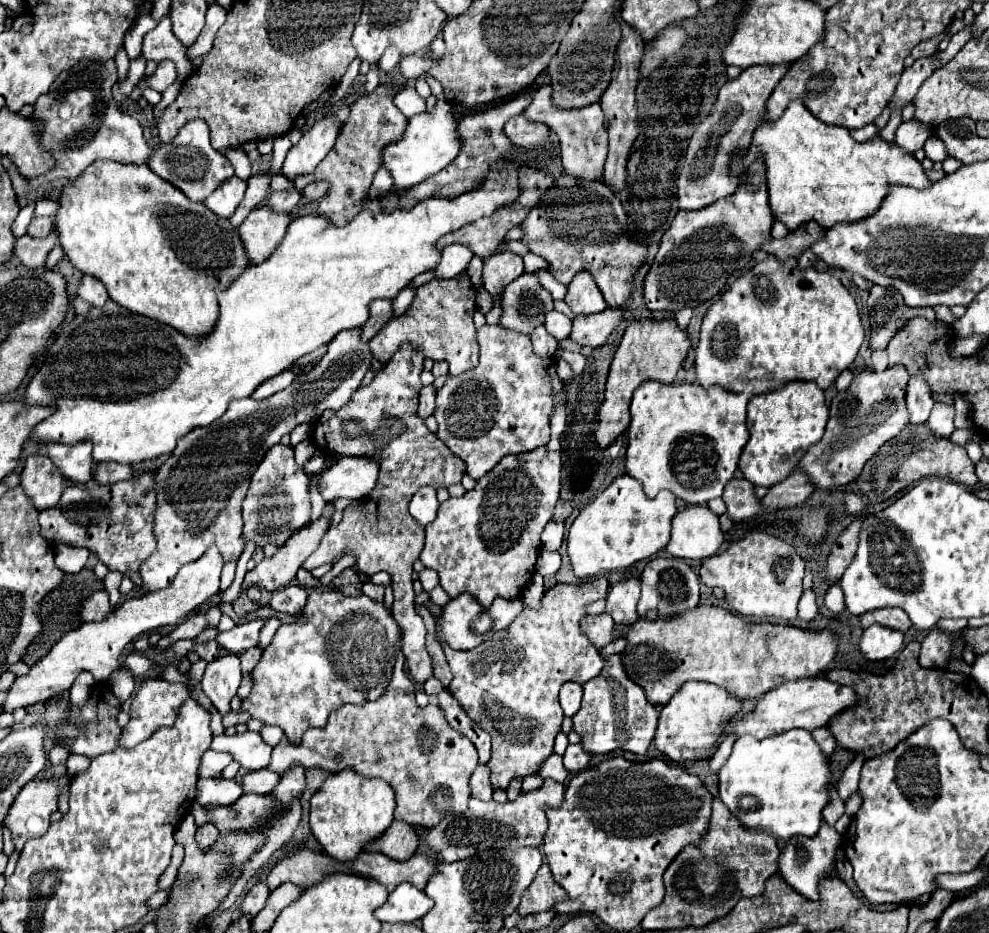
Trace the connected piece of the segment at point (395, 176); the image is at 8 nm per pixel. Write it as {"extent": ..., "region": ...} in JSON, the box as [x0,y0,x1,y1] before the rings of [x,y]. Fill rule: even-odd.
{"extent":[382,74,460,191],"region":[[[427,74],[425,79],[432,94],[438,99],[436,109],[432,113],[420,113],[420,115],[410,117],[404,135],[396,143],[390,143],[388,147],[384,147],[384,151],[382,151],[382,167],[390,173],[392,187],[396,191],[410,189],[412,185],[420,183],[422,179],[438,173],[448,163],[452,163],[452,159],[458,155],[458,149],[460,149],[460,141],[456,137],[456,119],[452,115],[450,103],[444,99],[442,86]]]}

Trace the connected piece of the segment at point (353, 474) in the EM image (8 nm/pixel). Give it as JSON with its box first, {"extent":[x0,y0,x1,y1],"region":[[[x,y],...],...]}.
{"extent":[312,457,378,501],"region":[[[346,457],[334,463],[330,469],[322,471],[318,477],[312,475],[320,485],[320,495],[324,501],[334,501],[340,497],[366,497],[374,489],[378,477],[376,459],[366,457]]]}

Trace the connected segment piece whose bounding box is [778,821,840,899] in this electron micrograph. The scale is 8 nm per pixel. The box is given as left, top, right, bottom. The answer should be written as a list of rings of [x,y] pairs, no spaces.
[[[822,821],[820,831],[814,837],[796,837],[796,841],[792,839],[788,843],[790,849],[784,849],[778,865],[780,865],[780,875],[786,879],[788,885],[792,885],[800,895],[808,897],[808,899],[816,899],[818,897],[818,881],[822,877],[826,877],[826,873],[832,869],[832,861],[834,861],[834,851],[840,843],[840,835],[834,827],[830,827],[828,823]]]

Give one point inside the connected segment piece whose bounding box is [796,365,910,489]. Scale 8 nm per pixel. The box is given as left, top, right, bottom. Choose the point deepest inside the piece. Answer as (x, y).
(871, 411)

